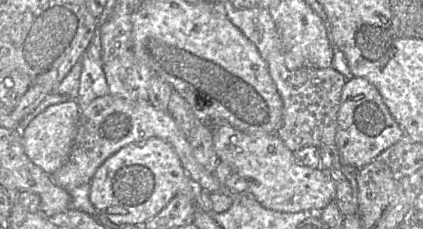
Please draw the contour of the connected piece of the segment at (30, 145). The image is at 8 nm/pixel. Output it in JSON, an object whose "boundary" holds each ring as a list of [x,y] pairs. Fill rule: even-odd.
{"boundary":[[[76,100],[55,104],[21,128],[22,144],[27,157],[44,172],[52,175],[67,160],[77,133],[80,107]]]}

